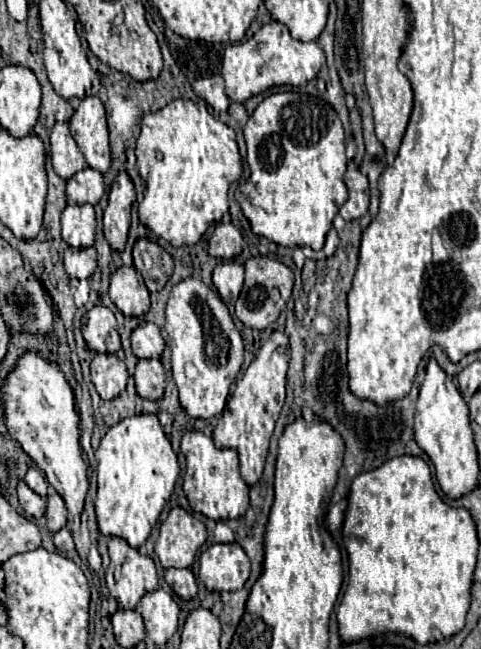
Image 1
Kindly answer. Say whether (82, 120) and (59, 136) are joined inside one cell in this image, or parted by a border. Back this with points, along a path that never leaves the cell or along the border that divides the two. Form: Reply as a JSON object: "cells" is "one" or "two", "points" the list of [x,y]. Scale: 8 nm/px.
{"cells":"two","points":[[68,123],[71,135],[79,146],[83,157],[85,157],[86,166]]}

